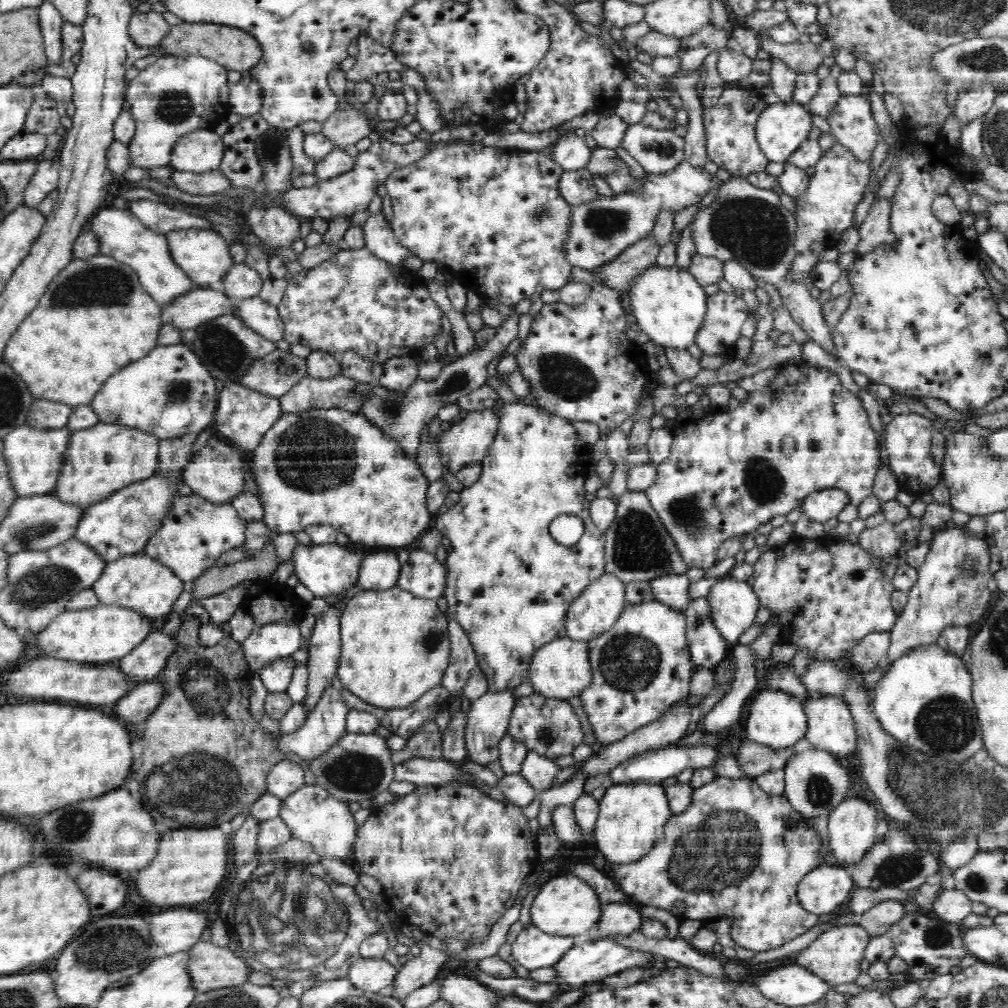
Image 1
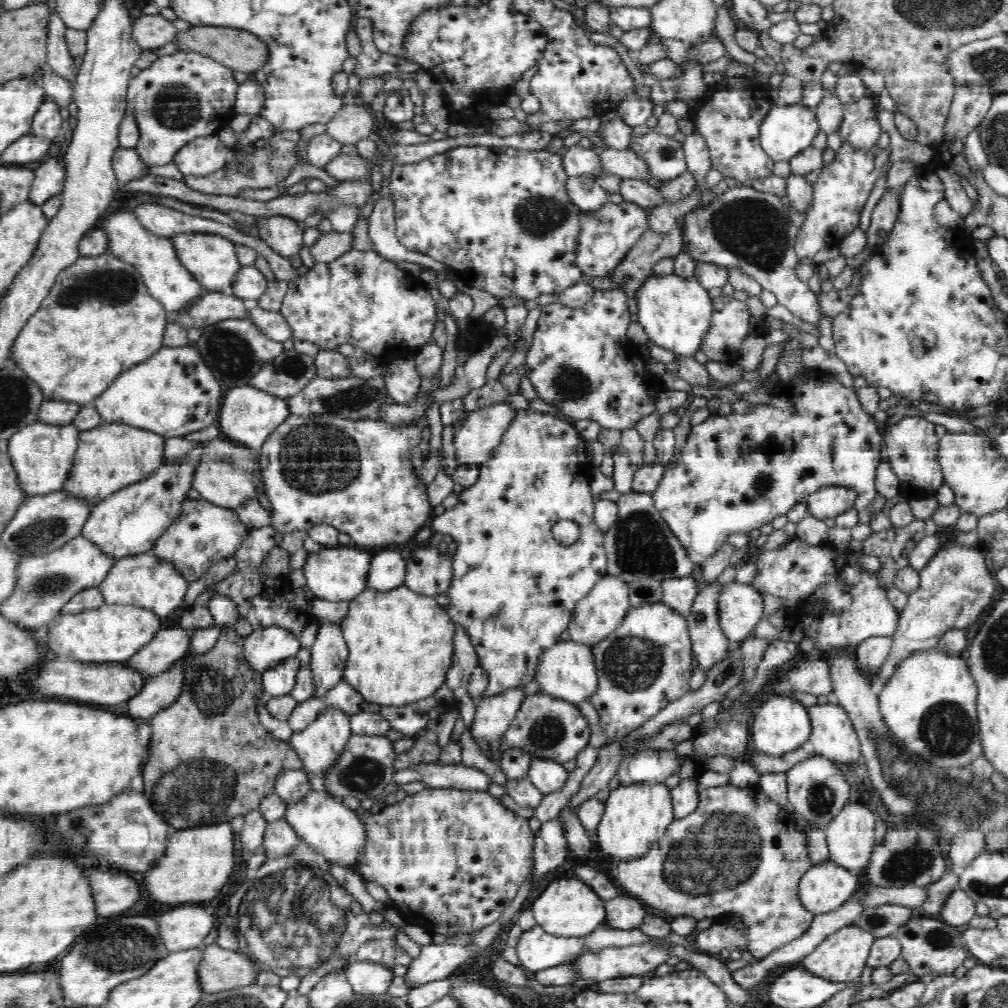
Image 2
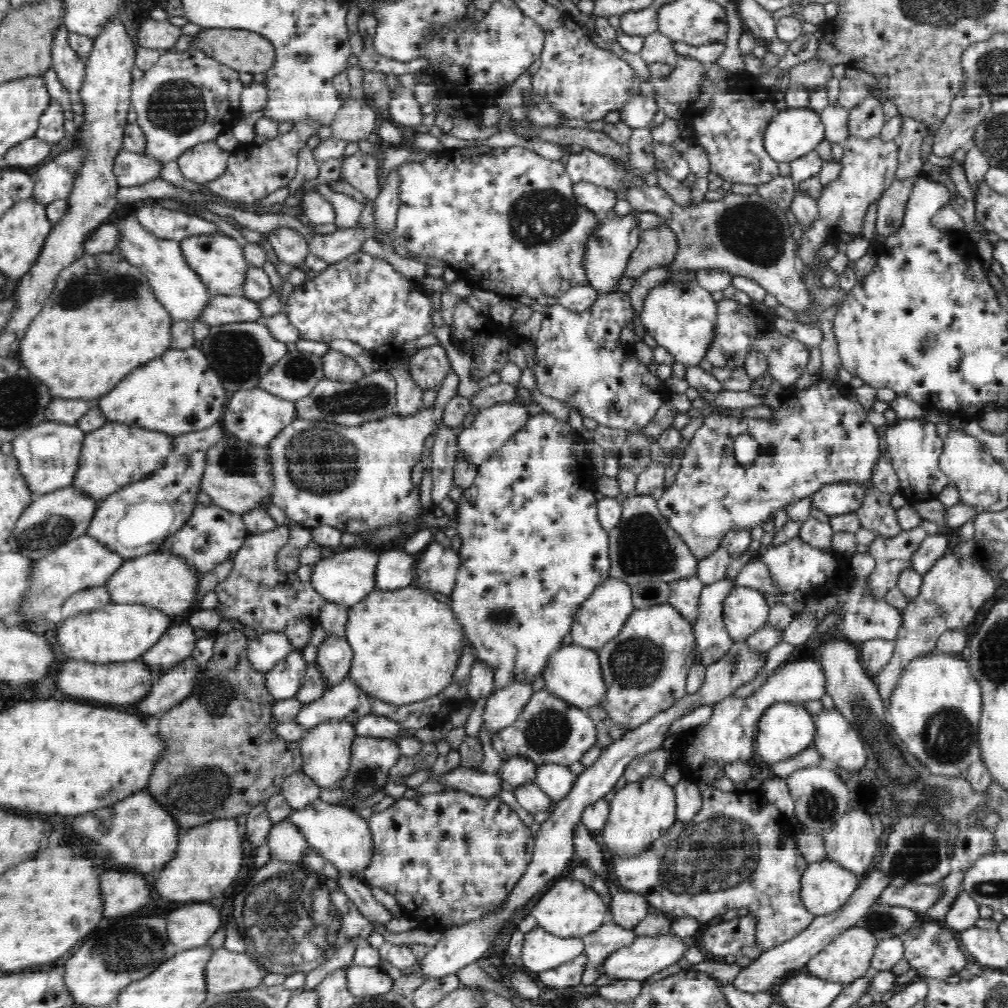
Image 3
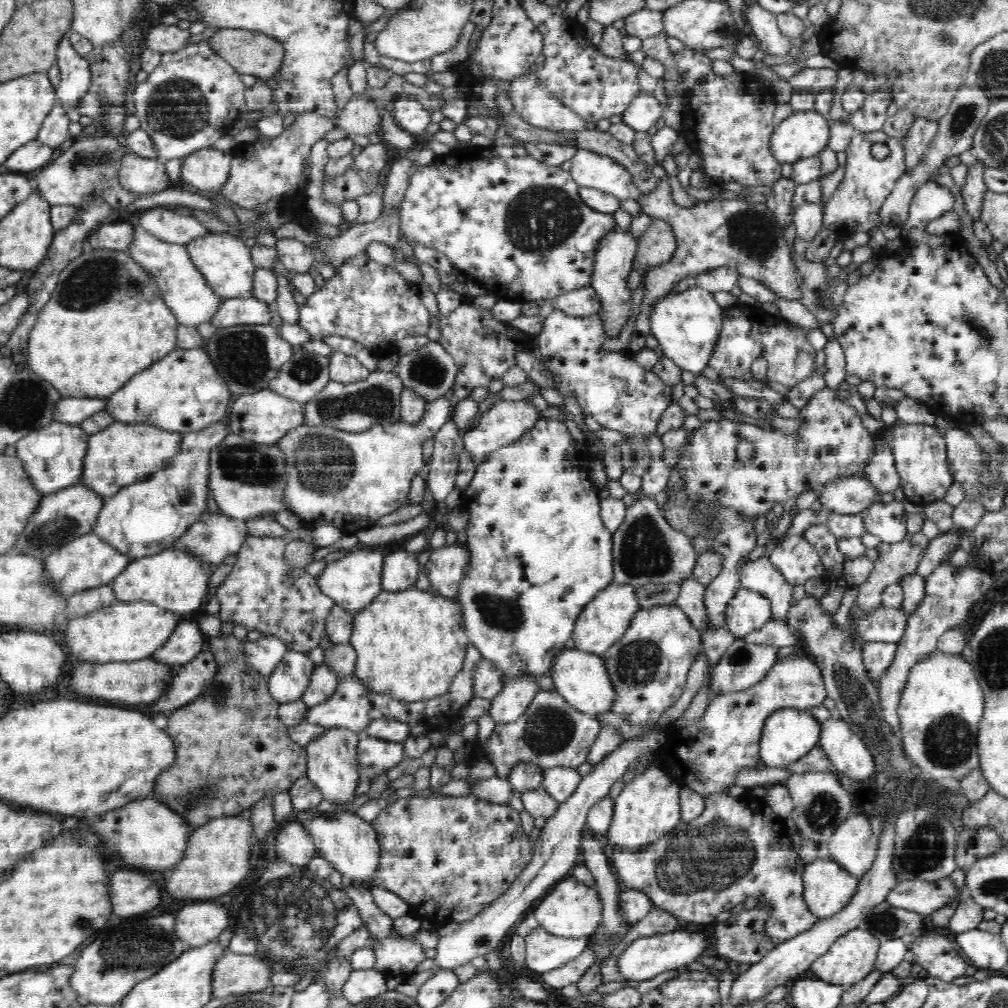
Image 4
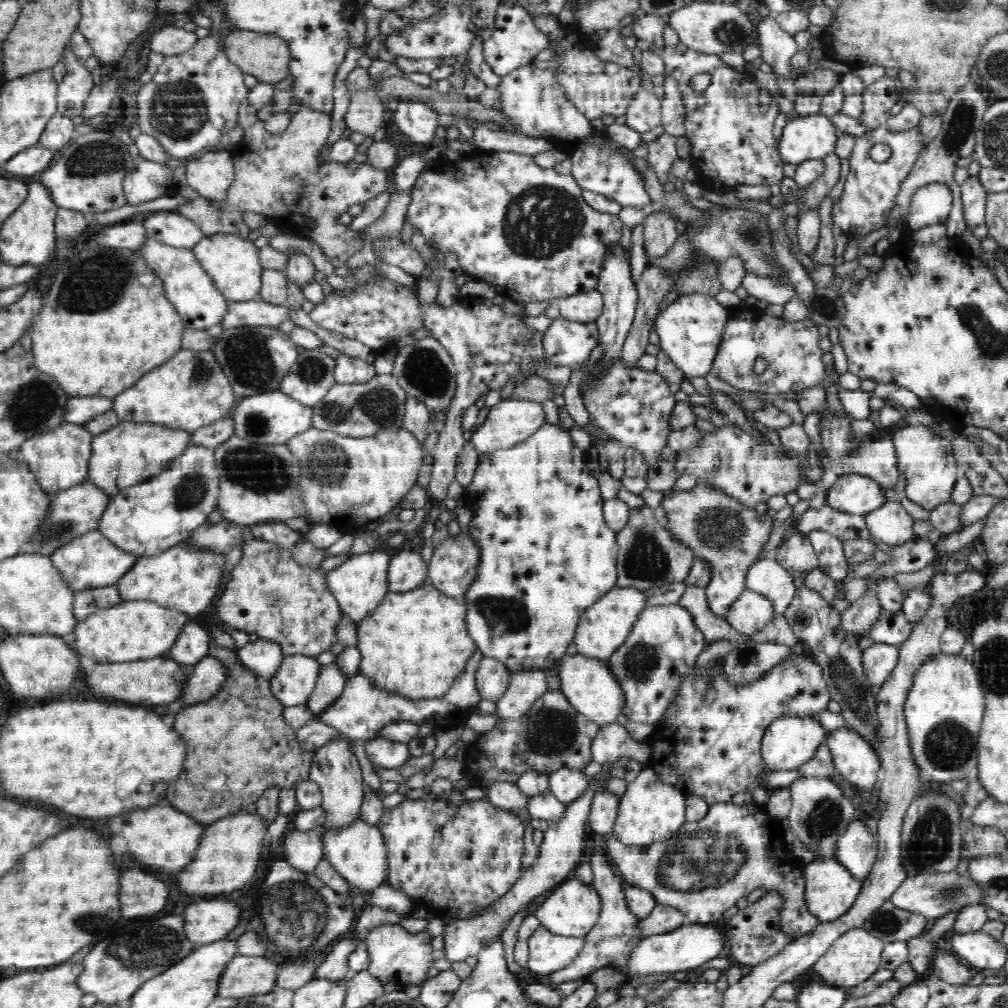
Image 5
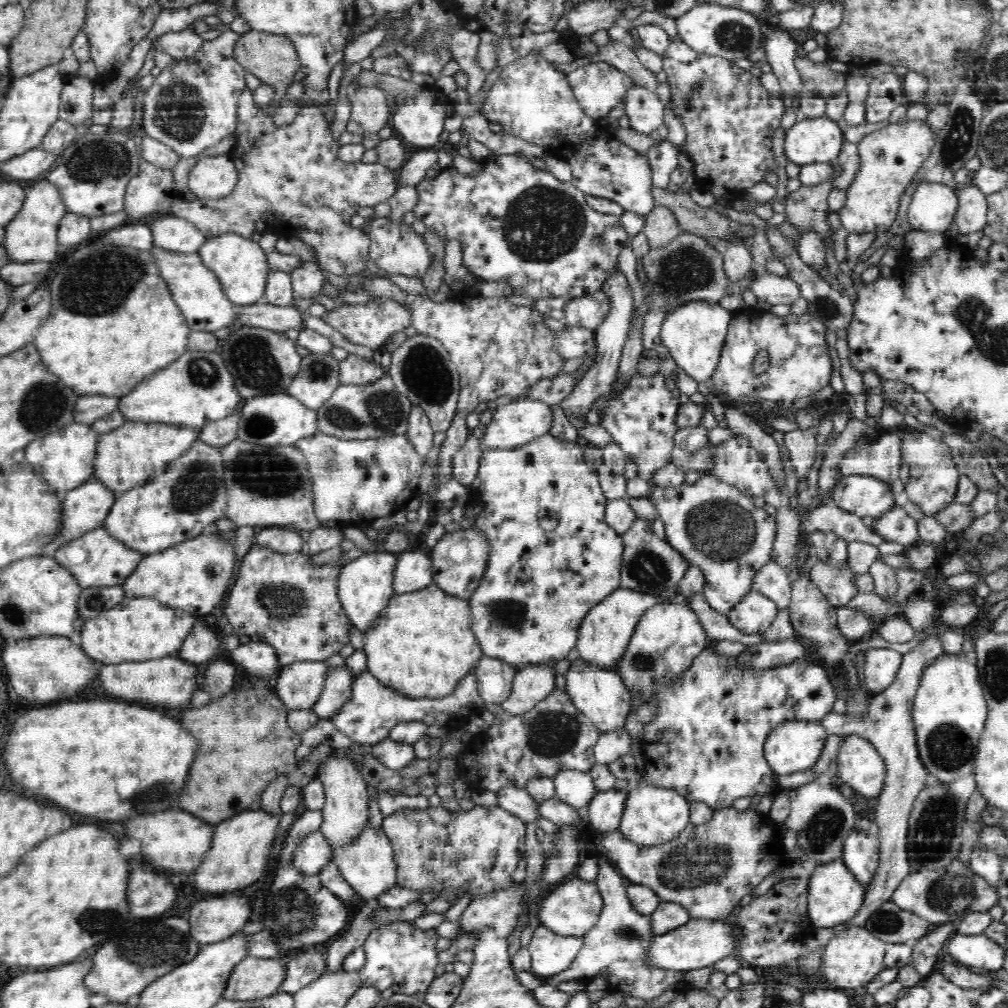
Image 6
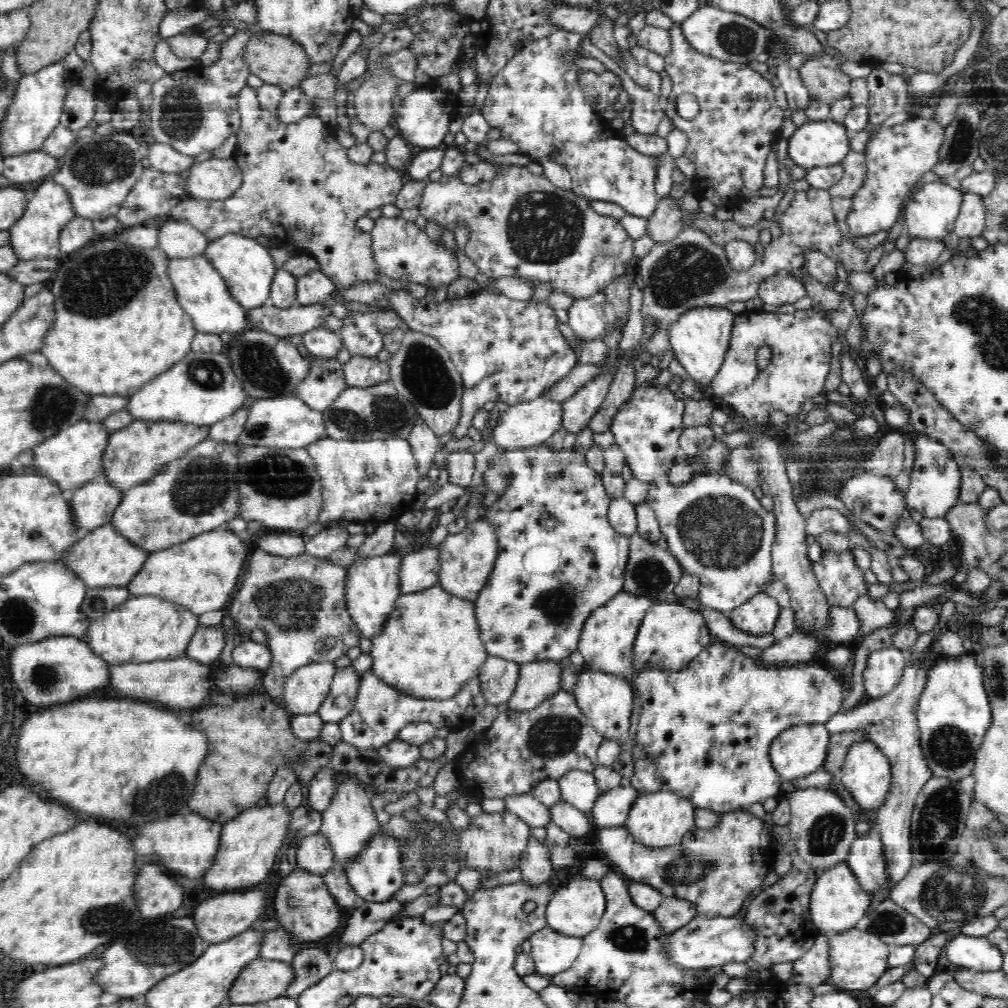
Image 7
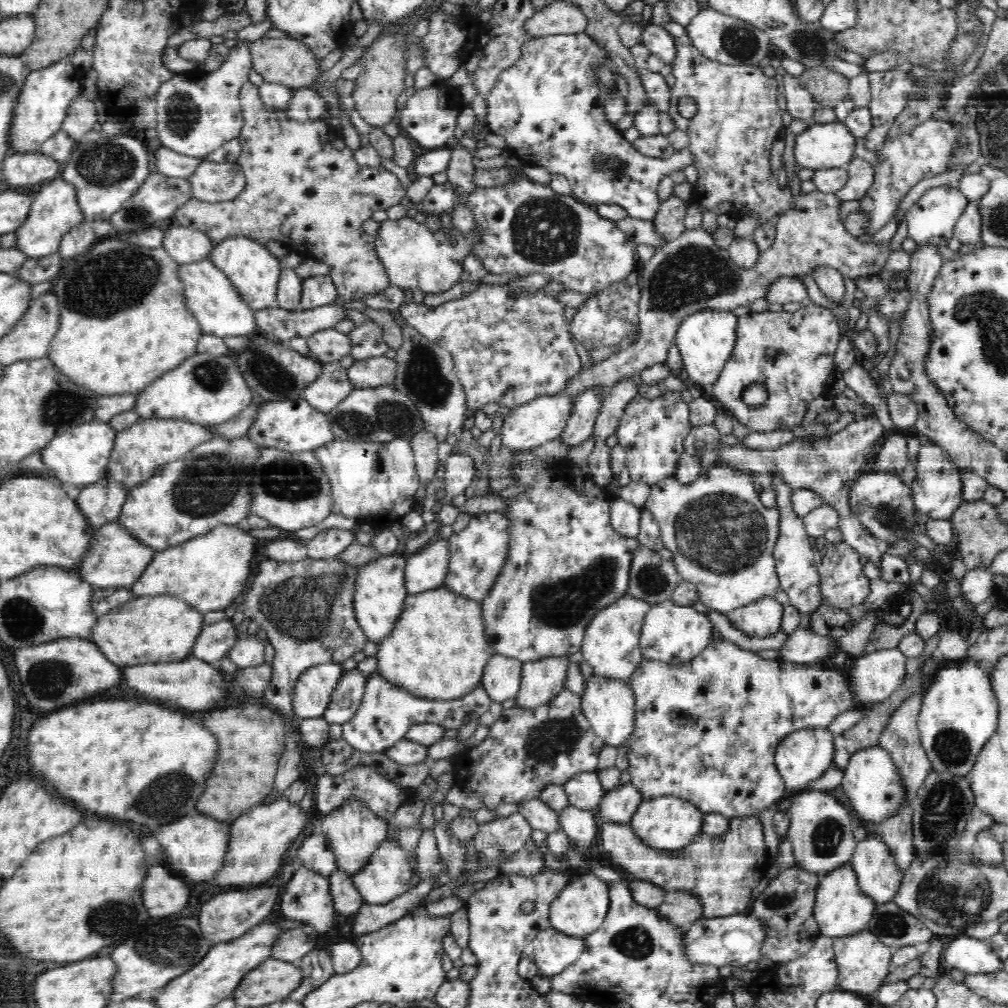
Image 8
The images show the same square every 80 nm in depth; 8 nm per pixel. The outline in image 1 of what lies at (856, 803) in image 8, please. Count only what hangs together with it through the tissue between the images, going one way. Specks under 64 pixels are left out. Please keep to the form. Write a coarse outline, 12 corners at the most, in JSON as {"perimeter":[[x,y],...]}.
{"perimeter":[[840,697],[804,703],[805,740],[837,760],[858,754]]}

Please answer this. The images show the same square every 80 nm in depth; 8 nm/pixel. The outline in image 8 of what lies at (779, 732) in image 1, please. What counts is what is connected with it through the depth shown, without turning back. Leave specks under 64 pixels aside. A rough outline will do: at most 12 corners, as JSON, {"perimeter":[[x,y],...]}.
{"perimeter":[[829,729],[802,730],[778,746],[775,762],[791,796],[834,767]]}

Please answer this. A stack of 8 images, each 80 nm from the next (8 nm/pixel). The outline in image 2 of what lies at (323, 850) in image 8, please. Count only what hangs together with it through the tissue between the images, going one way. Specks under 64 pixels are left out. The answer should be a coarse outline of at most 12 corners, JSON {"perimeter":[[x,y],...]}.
{"perimeter":[[285,818],[269,822],[263,846],[267,859],[292,857],[302,846]]}

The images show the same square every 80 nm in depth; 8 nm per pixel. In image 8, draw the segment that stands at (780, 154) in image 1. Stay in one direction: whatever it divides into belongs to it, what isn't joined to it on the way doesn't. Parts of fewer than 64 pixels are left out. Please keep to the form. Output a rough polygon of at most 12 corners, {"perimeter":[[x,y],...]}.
{"perimeter":[[845,123],[797,136],[795,160],[816,171],[846,167],[857,142]]}

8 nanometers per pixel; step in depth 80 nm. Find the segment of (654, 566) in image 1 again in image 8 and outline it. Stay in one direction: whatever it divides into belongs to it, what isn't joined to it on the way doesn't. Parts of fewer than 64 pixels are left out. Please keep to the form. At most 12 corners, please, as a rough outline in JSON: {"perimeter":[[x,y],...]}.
{"perimeter":[[642,546],[628,596],[670,601],[680,582],[672,560]]}

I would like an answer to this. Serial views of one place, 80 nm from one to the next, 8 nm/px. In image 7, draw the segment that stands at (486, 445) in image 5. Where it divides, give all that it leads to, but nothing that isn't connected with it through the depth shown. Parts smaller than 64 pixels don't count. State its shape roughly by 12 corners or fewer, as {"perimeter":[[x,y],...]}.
{"perimeter":[[542,395],[508,407],[493,441],[544,444],[562,428],[566,400]]}

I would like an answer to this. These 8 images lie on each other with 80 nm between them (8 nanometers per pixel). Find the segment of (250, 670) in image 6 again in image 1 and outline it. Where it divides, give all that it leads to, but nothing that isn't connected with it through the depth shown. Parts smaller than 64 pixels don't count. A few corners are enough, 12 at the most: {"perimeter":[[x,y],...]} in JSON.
{"perimeter":[[269,624],[244,640],[252,673],[303,648],[296,625]]}

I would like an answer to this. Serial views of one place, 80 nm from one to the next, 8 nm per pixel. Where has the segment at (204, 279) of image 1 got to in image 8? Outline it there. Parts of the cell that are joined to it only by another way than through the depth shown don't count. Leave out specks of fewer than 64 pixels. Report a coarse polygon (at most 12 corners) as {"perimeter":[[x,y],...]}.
{"perimeter":[[234,237],[210,258],[253,311],[272,309],[283,268],[261,243]]}

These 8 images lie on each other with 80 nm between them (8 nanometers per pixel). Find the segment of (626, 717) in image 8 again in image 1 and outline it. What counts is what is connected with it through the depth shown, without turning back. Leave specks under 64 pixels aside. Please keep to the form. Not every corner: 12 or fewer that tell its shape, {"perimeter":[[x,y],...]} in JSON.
{"perimeter":[[558,637],[529,670],[536,693],[580,698],[593,681],[588,641]]}

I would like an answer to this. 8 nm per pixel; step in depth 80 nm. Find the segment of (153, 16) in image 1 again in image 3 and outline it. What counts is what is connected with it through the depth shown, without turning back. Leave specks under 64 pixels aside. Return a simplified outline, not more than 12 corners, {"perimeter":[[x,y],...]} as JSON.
{"perimeter":[[149,18],[139,28],[139,46],[172,51],[182,35],[170,21]]}

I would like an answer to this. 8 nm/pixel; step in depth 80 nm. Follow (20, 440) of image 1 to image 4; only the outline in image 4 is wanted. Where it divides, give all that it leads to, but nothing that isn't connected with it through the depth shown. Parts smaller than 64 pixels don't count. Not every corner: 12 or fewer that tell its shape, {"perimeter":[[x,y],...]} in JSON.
{"perimeter":[[55,420],[16,444],[45,495],[80,484],[91,434]]}

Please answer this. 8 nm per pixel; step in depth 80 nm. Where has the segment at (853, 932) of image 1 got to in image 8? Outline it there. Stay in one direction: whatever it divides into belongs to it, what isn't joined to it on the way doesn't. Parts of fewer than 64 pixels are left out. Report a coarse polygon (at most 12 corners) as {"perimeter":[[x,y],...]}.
{"perimeter":[[876,935],[835,938],[841,990],[875,996],[891,973]]}

